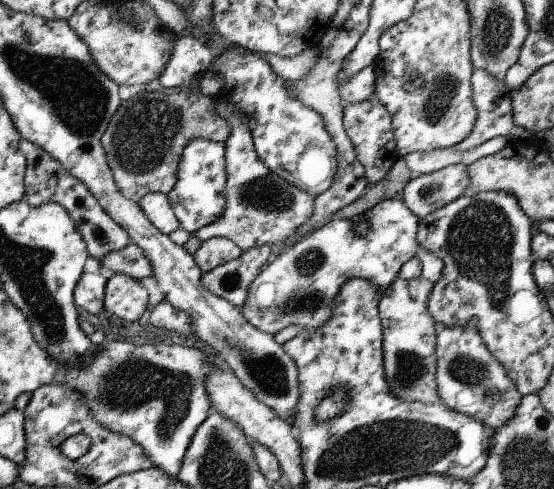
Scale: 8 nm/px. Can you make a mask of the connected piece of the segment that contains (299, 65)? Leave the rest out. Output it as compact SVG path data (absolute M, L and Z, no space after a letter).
M311 48L303 49L303 53L299 53L297 57L277 57L277 55L263 55L263 53L258 55L270 63L269 67L275 75L285 80L297 81L305 77L307 71L313 69L319 53L317 48Z

